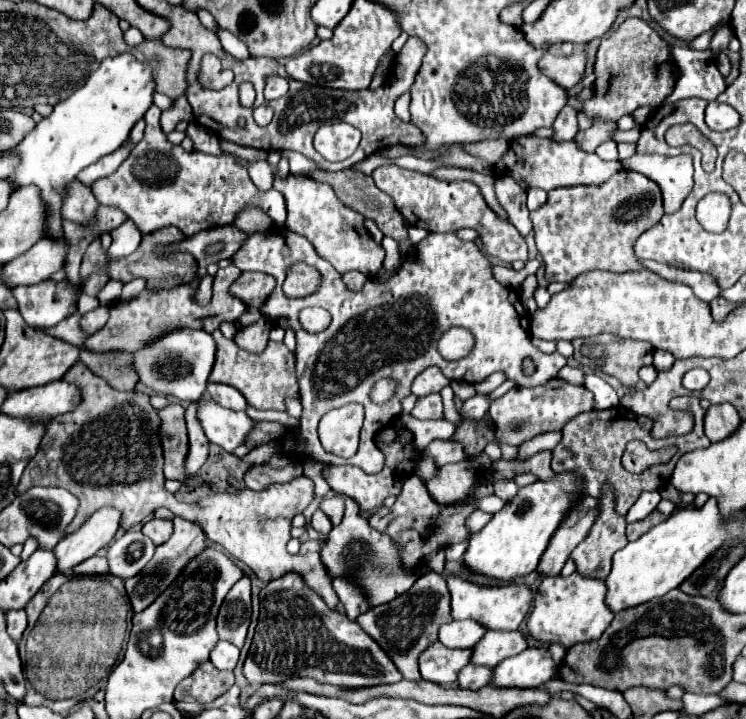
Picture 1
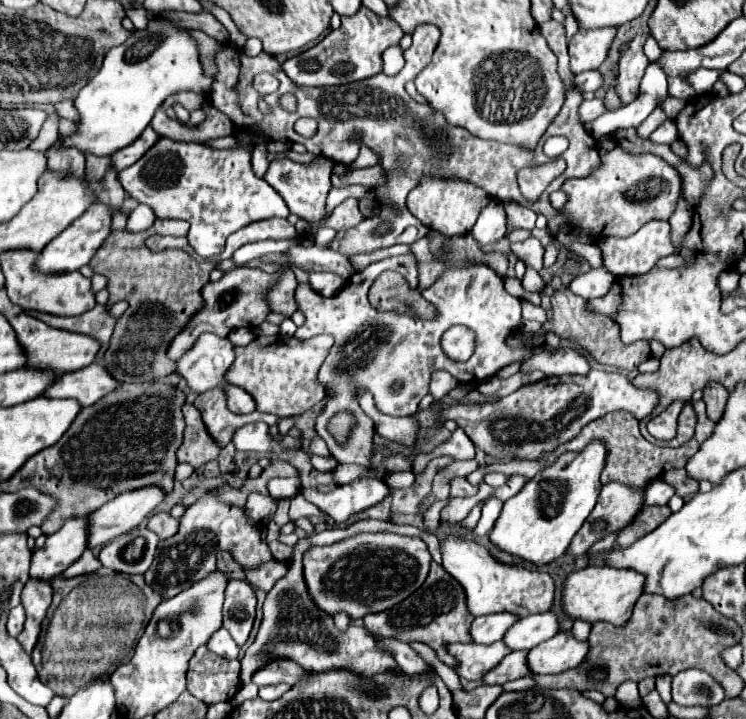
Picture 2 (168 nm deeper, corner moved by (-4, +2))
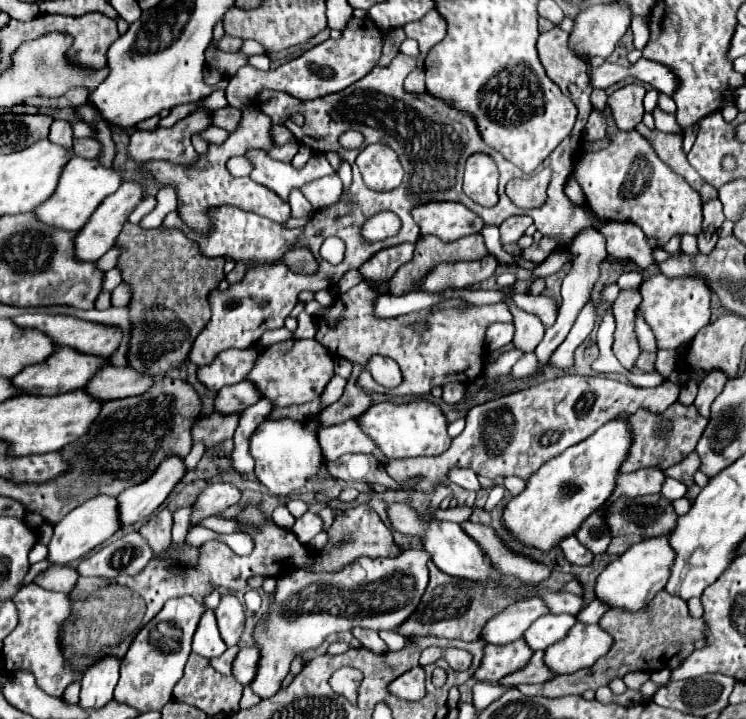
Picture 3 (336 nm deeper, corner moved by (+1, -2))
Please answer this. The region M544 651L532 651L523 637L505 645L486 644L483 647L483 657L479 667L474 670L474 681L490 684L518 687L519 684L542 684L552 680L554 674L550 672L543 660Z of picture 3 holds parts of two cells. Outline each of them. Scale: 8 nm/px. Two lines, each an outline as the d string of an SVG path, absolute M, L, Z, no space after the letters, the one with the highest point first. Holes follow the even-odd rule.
M523 637L505 645L486 644L479 667L474 670L474 681L500 683L503 677L526 667L533 655Z
M533 651L533 655L526 667L502 678L502 685L518 687L519 684L542 684L552 680L554 674L550 672L543 660L544 651Z

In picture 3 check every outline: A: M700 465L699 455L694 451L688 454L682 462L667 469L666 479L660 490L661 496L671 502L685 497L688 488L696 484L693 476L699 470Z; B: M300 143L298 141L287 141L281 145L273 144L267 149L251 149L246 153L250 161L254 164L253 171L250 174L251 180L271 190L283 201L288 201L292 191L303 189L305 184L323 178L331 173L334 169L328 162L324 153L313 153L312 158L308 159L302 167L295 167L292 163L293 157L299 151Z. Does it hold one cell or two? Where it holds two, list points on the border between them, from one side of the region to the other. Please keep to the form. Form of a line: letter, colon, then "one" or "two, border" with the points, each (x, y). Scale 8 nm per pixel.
A: two, border (666, 477), (678, 479), (687, 489)
B: two, border (264, 149), (269, 156), (275, 159), (291, 162)

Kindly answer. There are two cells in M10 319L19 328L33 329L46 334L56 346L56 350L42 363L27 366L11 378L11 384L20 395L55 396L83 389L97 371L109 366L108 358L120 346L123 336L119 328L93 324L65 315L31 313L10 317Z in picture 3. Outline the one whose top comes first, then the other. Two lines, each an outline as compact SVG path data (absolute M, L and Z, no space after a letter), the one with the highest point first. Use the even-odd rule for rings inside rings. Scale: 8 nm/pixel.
M28 314L10 317L10 319L19 328L33 329L50 337L54 346L78 349L78 352L88 353L91 356L109 358L120 346L122 339L122 331L119 328L111 326L102 326L101 324L93 324L78 318L69 316L50 316L48 314Z
M56 347L56 350L42 363L23 368L22 372L11 378L11 384L20 395L55 396L83 389L97 371L108 366L108 358L81 353L78 349Z

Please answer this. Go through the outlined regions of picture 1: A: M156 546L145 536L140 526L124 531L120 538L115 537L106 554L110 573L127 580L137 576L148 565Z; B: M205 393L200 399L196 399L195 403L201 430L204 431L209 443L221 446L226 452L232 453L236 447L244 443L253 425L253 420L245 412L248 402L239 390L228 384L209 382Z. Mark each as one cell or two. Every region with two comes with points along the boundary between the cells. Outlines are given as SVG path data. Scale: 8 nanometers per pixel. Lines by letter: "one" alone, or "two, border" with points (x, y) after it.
A: one
B: two, border (206, 393), (225, 408), (244, 411)

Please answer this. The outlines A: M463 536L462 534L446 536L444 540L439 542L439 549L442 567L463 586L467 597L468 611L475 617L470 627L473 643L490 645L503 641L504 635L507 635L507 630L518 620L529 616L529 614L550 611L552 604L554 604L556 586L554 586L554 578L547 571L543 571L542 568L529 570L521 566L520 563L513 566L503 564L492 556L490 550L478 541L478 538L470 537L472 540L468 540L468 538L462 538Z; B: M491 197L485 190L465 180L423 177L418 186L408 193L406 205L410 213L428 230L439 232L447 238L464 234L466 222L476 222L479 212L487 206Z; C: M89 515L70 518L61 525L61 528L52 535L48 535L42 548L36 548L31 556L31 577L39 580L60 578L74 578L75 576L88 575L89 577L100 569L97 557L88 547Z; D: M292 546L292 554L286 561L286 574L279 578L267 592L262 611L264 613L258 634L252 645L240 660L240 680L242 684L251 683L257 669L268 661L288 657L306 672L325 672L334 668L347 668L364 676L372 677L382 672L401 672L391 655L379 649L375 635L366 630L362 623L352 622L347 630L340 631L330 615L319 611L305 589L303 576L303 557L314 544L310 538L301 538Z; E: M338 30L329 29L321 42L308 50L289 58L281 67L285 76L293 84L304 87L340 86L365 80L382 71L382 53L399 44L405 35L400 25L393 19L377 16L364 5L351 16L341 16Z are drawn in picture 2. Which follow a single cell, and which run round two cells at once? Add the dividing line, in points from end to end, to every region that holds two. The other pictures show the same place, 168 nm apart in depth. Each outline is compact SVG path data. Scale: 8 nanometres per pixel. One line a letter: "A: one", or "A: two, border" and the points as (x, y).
A: two, border (475, 617), (493, 611), (508, 610), (515, 612), (521, 618)
B: one
C: two, border (88, 549), (73, 562), (58, 575)
D: one
E: one

